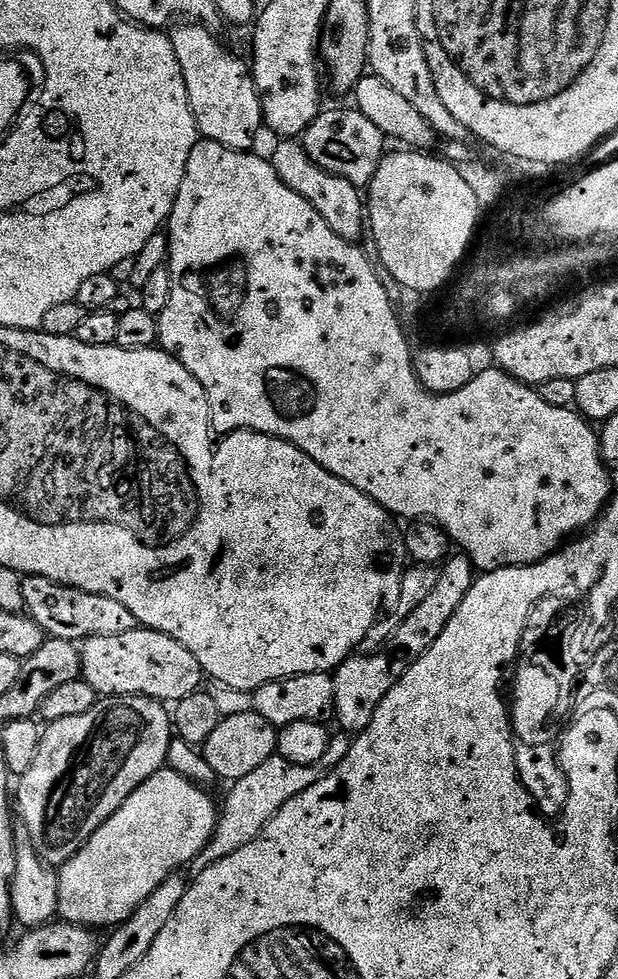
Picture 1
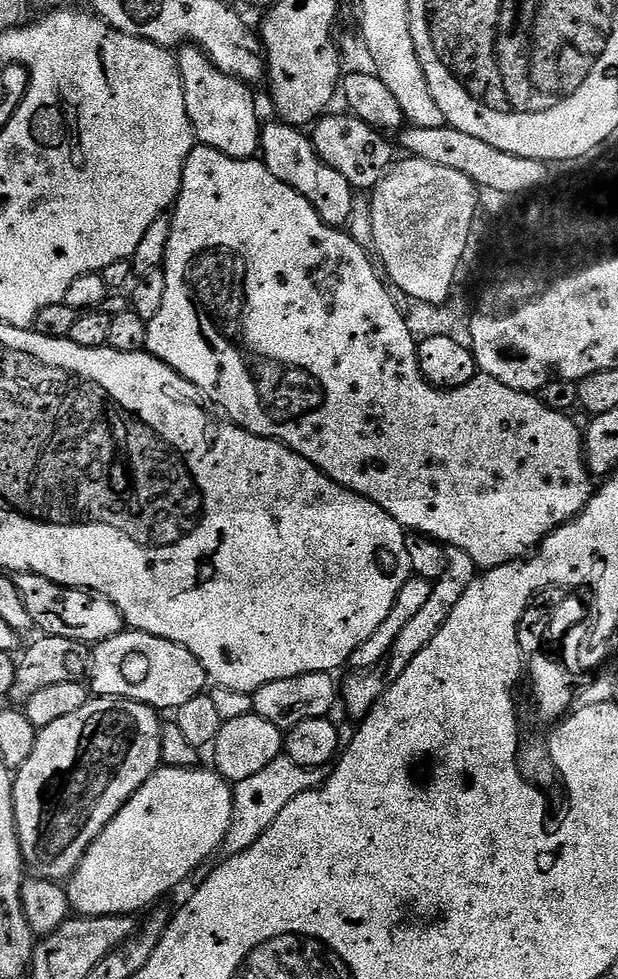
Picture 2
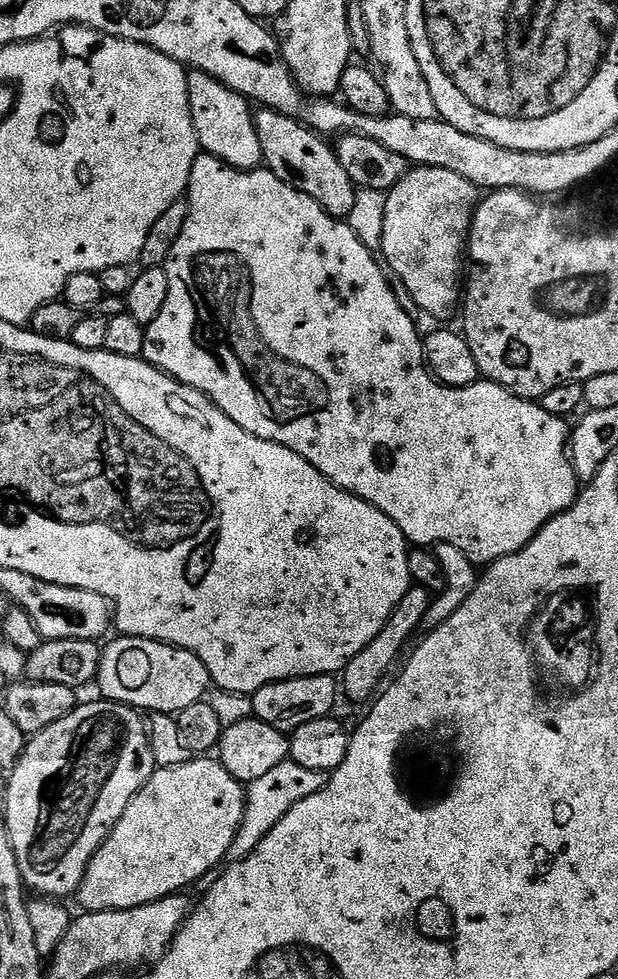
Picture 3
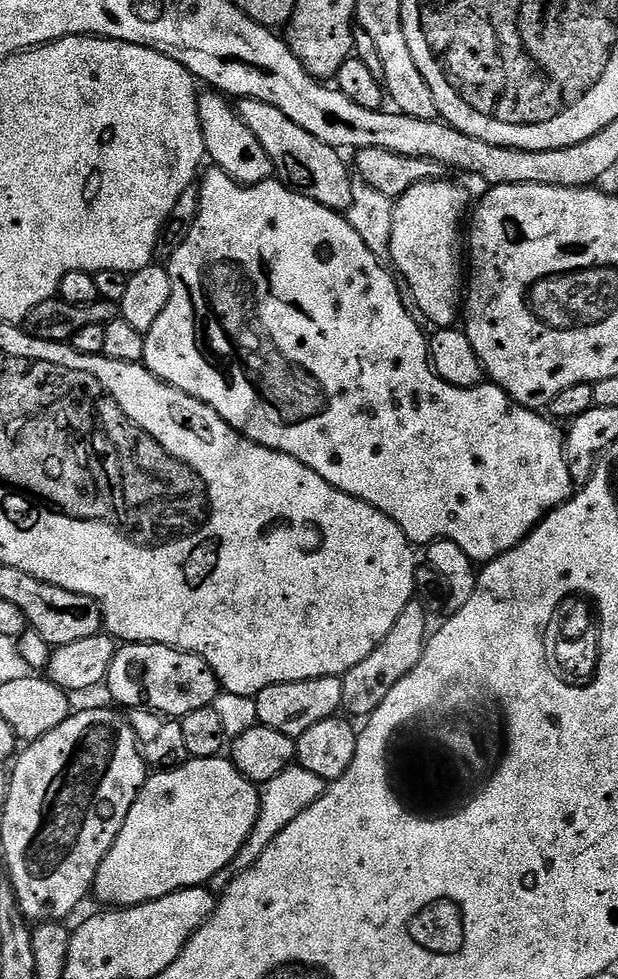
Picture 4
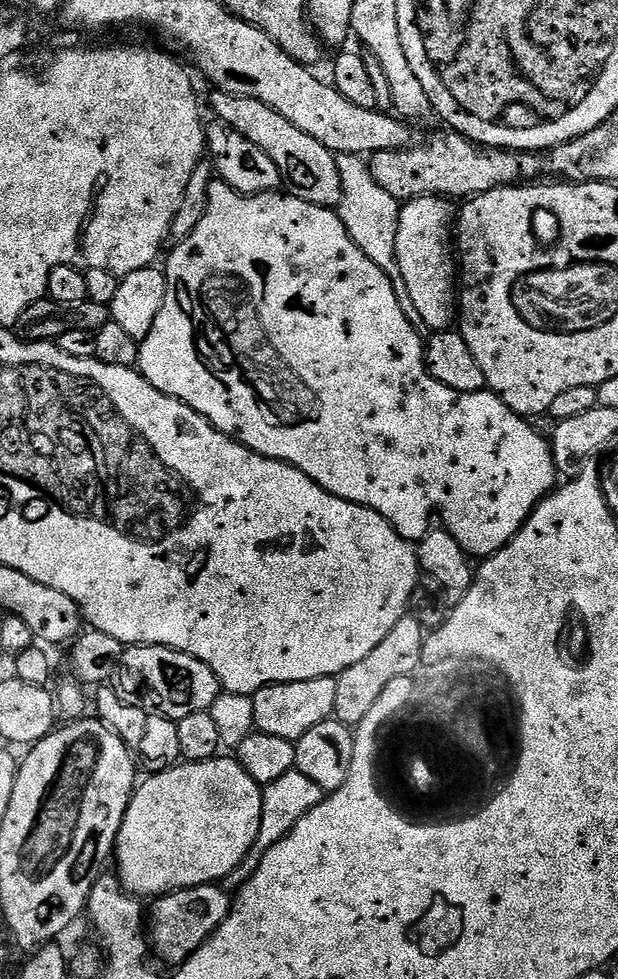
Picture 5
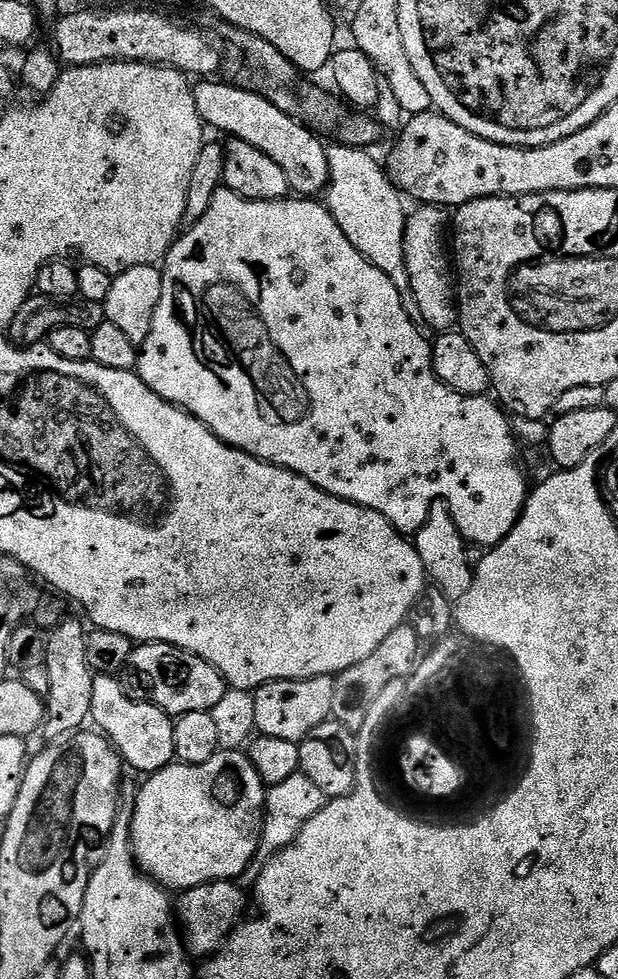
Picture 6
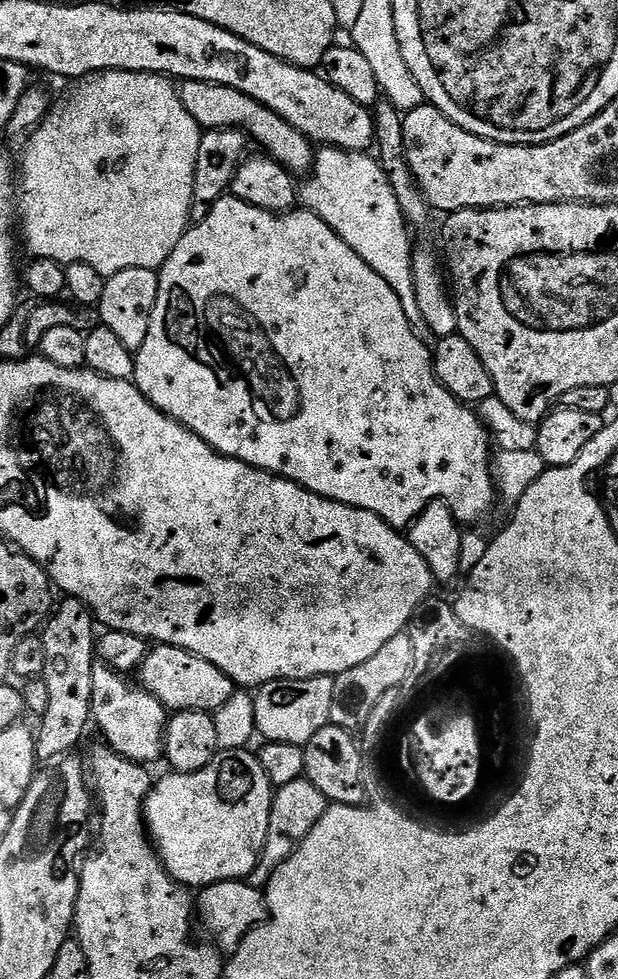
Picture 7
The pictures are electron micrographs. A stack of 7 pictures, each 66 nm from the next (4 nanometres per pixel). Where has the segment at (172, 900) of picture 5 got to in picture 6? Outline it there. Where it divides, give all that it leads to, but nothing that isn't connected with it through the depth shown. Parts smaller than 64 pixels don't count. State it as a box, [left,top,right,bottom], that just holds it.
[178,880,250,957]

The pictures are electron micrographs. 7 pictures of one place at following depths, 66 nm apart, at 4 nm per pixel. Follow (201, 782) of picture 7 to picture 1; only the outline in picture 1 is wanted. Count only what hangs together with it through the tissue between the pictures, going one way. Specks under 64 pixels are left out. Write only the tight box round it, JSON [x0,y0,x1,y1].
[56,766,218,930]

